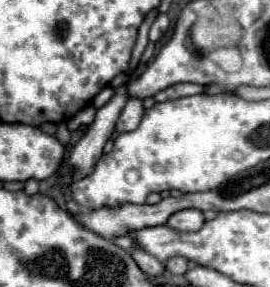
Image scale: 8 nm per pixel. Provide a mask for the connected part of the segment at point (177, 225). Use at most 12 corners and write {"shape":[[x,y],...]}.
{"shape":[[183,209],[169,217],[167,225],[181,233],[199,231],[203,213]]}

